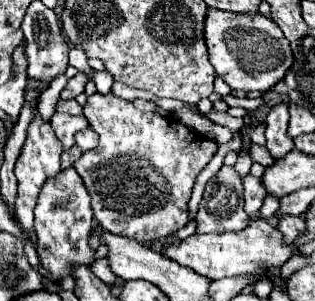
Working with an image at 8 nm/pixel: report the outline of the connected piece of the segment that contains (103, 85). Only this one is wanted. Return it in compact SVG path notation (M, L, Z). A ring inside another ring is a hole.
M96 72L96 74L92 76L92 80L96 82L98 92L102 92L102 94L108 94L108 92L110 92L110 86L114 84L112 74L108 74L108 72Z

